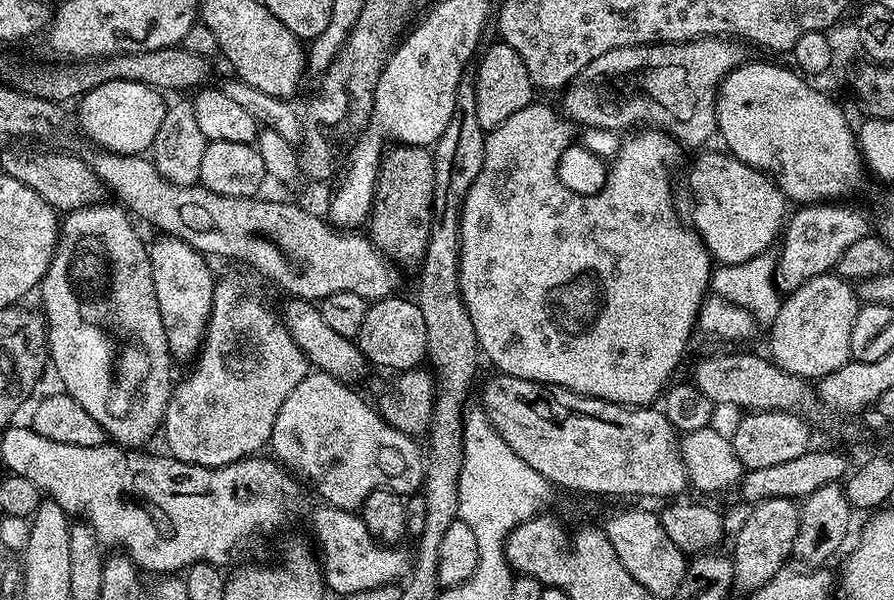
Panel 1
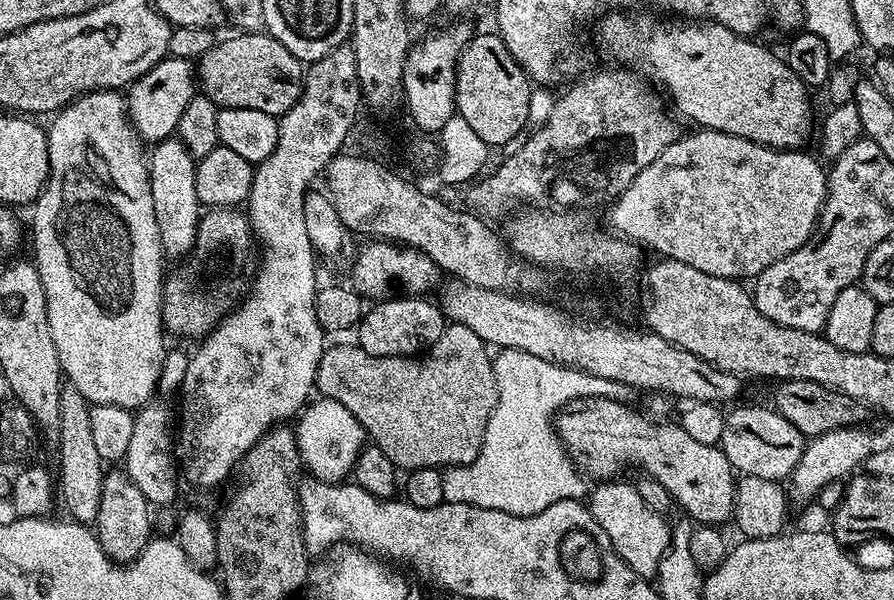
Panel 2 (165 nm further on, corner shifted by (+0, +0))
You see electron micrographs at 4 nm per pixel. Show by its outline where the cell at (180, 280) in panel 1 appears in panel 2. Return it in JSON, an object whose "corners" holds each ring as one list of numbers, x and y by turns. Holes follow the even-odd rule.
{"corners":[[179,138,159,141,153,148,156,149,150,152,146,163,150,194,154,198,154,218,158,222,160,245,169,261,176,259,179,261,191,249,202,215,202,205,194,186,197,157,192,156,190,150,186,150,186,146]]}

